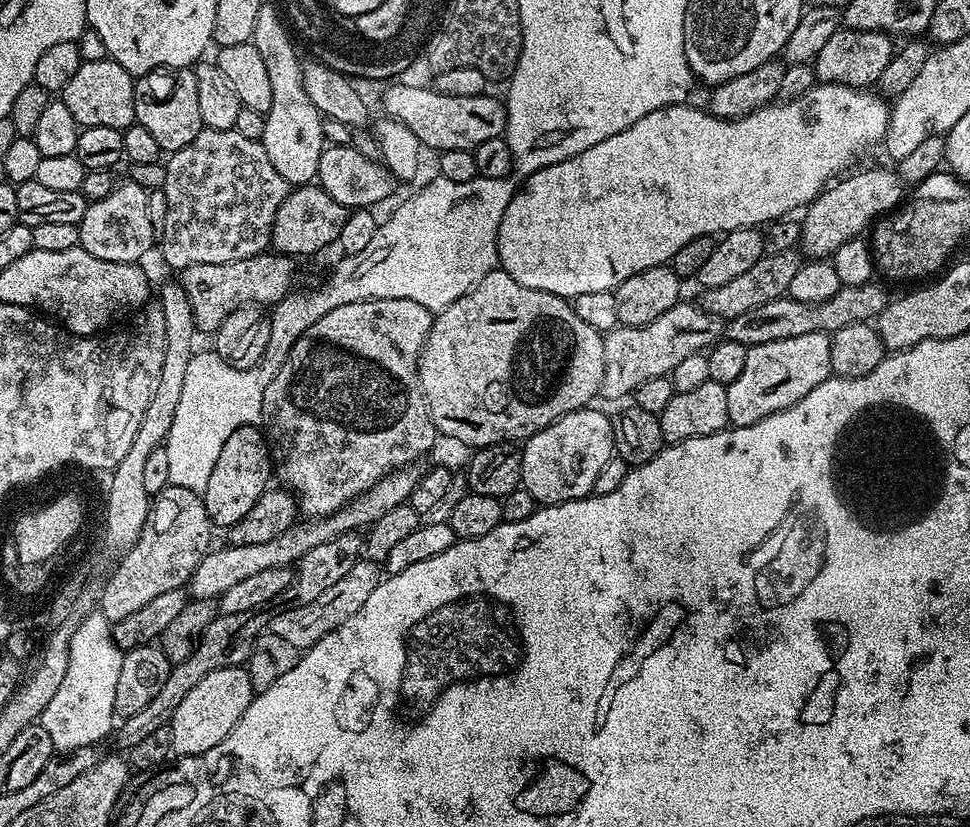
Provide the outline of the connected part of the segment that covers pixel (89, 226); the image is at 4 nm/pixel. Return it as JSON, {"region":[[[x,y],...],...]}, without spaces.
{"region":[[[131,182],[117,183],[106,198],[93,200],[88,205],[80,230],[79,247],[87,255],[102,258],[102,262],[126,262],[135,264],[154,248],[154,233],[150,226],[150,214],[146,210],[149,191]]]}

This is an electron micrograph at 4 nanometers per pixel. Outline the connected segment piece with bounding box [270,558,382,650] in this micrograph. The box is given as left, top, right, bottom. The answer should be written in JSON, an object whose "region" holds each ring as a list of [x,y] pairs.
{"region":[[[361,558],[354,566],[350,566],[350,570],[340,581],[334,582],[334,586],[330,586],[330,590],[318,594],[318,598],[314,598],[314,602],[297,608],[280,608],[272,617],[270,630],[274,634],[278,634],[278,638],[290,642],[290,646],[301,650],[313,648],[322,637],[330,634],[330,630],[341,628],[346,621],[354,618],[354,614],[358,614],[358,610],[362,610],[366,598],[370,598],[370,594],[374,594],[381,579],[381,569],[373,561]]]}

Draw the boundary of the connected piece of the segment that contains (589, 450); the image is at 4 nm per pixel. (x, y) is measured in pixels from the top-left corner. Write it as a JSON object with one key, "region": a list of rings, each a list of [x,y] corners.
{"region":[[[596,406],[579,408],[558,418],[529,440],[523,441],[520,482],[523,488],[544,506],[583,500],[592,492],[602,466],[606,466],[606,462],[610,462],[613,455],[612,422],[609,413],[599,412]]]}

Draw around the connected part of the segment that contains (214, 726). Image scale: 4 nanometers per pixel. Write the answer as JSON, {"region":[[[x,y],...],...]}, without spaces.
{"region":[[[247,667],[223,668],[214,670],[214,674],[206,674],[194,690],[182,698],[178,710],[174,710],[172,719],[166,727],[170,734],[170,746],[177,757],[206,754],[206,750],[214,750],[234,726],[238,726],[238,718],[246,714],[246,706],[250,706],[253,698],[252,683]]]}

